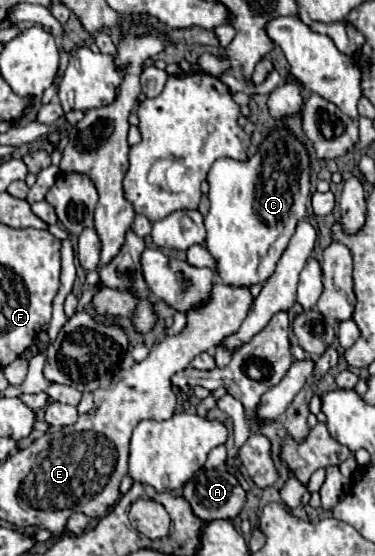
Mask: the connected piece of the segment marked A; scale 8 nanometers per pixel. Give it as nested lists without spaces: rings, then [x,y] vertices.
[[[201,470],[185,486],[181,494],[193,514],[203,522],[215,518],[233,520],[245,506],[245,490],[227,470]]]

